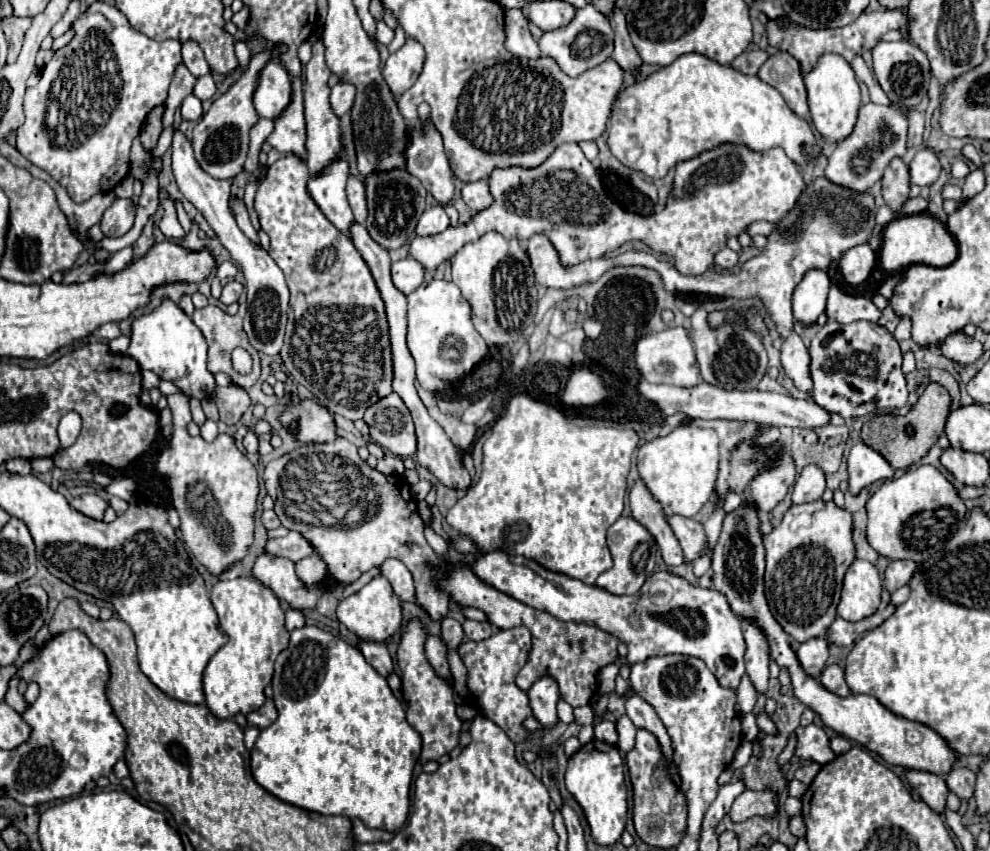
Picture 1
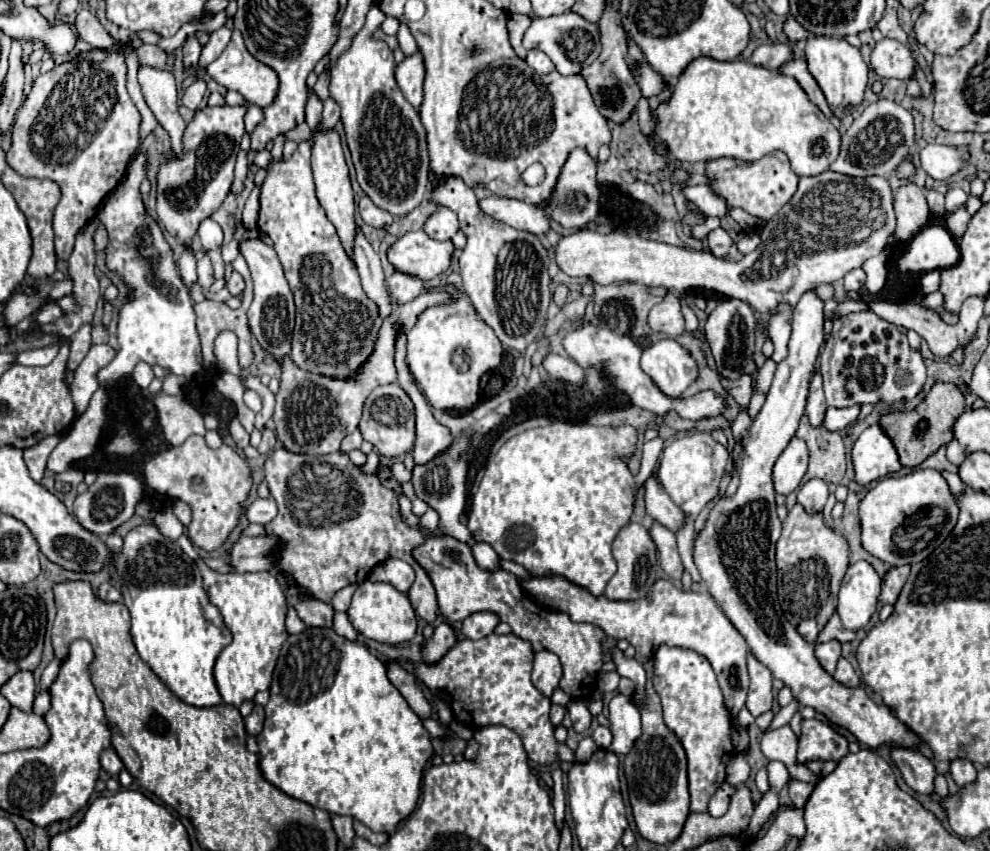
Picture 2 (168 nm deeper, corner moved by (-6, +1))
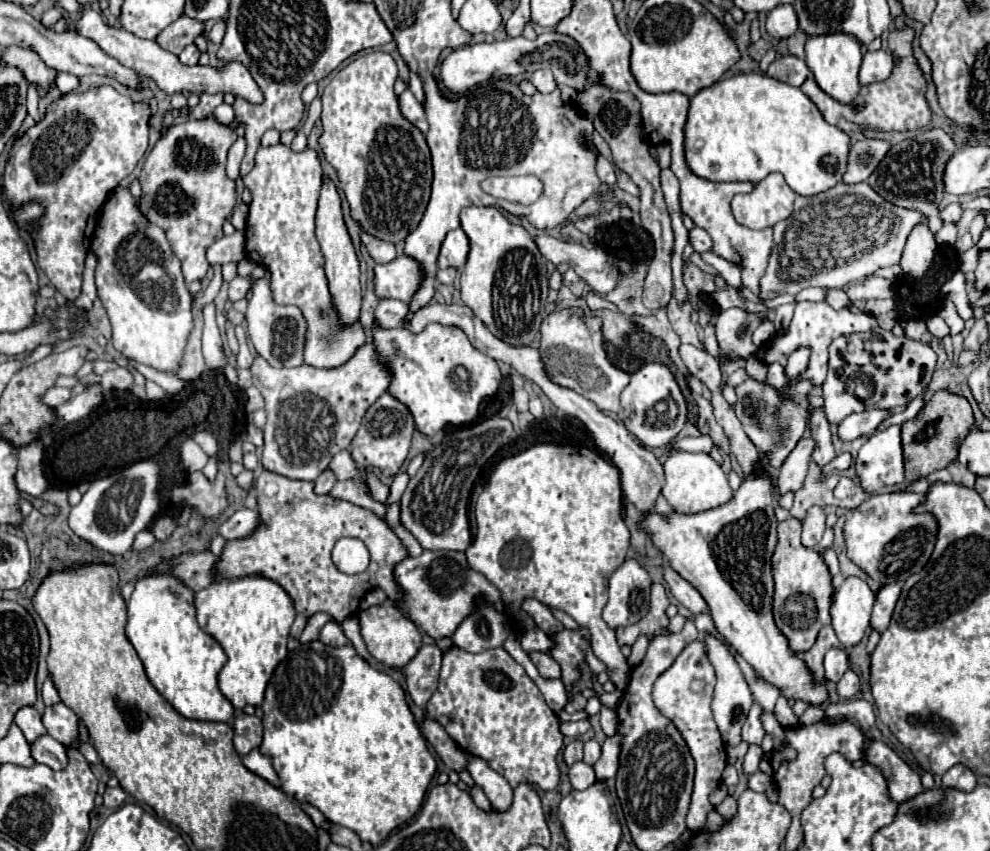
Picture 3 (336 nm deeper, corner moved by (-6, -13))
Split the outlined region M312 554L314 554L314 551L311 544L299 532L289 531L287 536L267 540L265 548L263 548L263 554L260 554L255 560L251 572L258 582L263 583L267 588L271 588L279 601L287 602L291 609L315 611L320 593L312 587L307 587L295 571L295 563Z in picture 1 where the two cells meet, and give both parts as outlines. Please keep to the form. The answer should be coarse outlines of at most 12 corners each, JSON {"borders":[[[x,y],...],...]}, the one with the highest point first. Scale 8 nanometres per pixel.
{"borders":[[[299,532],[267,540],[263,553],[296,563],[311,556]],[[263,553],[251,568],[291,609],[314,610],[320,593],[295,563]]]}

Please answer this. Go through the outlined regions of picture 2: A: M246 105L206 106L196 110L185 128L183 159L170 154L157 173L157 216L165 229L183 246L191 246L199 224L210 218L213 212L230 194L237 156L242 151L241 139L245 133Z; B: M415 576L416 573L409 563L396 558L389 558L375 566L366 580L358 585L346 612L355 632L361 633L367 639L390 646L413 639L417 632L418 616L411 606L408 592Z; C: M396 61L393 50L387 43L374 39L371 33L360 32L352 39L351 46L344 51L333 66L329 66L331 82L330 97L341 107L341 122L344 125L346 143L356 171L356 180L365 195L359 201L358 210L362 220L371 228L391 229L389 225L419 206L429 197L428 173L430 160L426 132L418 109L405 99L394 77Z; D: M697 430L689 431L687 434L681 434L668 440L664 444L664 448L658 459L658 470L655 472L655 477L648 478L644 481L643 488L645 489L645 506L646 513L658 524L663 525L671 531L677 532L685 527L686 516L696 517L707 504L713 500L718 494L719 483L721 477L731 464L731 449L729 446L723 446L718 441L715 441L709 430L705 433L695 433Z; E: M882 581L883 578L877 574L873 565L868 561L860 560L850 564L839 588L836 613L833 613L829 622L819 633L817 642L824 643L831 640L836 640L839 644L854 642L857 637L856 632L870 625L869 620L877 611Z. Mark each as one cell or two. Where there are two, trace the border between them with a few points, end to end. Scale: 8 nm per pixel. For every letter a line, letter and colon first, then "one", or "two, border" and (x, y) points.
A: one
B: two, border (366, 579), (383, 580), (407, 594)
C: two, border (364, 195), (367, 195), (378, 207), (387, 211), (395, 220)
D: two, border (655, 477), (668, 496), (686, 515)
E: two, border (836, 611), (842, 625), (855, 632)

